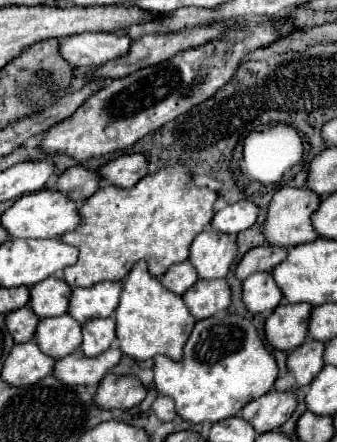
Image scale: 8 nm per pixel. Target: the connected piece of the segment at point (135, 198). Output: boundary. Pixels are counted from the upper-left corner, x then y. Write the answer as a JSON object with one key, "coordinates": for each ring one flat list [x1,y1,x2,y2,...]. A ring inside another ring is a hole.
{"coordinates":[[174,166,174,174,162,168,156,174,144,176,134,188,116,188,116,186,104,186,94,196,84,200,80,206,80,226,72,232,66,232,62,240,70,246,76,246,80,256,78,262,68,266,64,270,64,282,70,288,90,288,98,282,122,282,126,278,126,272,138,262,144,260,148,264,148,272,154,278,160,278,172,264,180,264,188,258,188,248,196,234,200,234,212,220,212,204,216,202,218,194,210,188,186,188,190,174,184,166]]}

